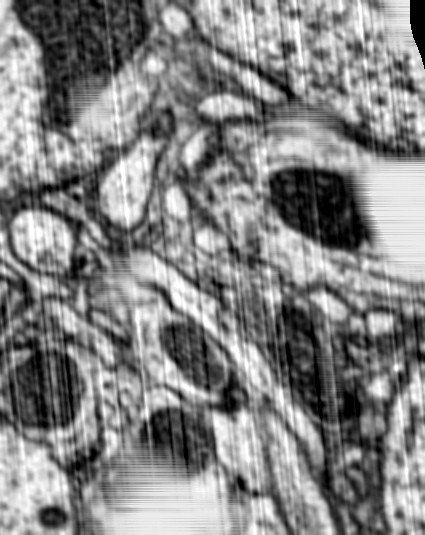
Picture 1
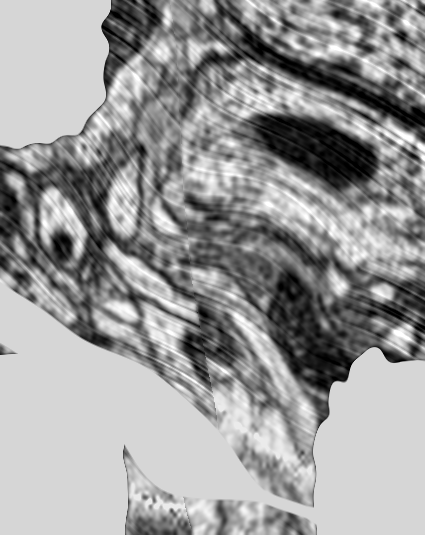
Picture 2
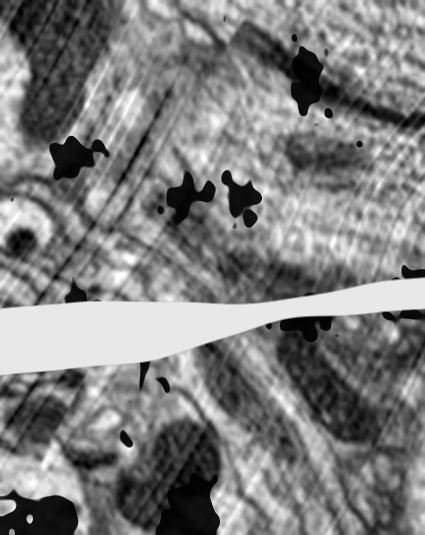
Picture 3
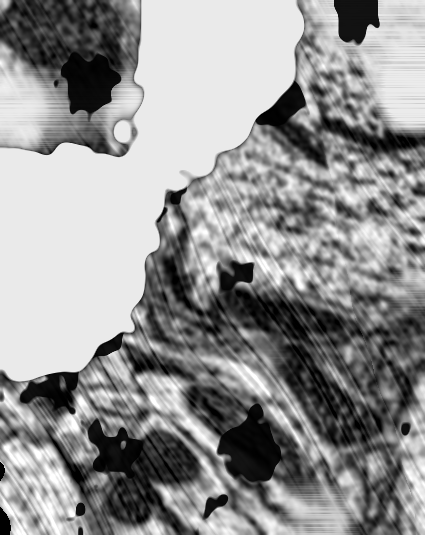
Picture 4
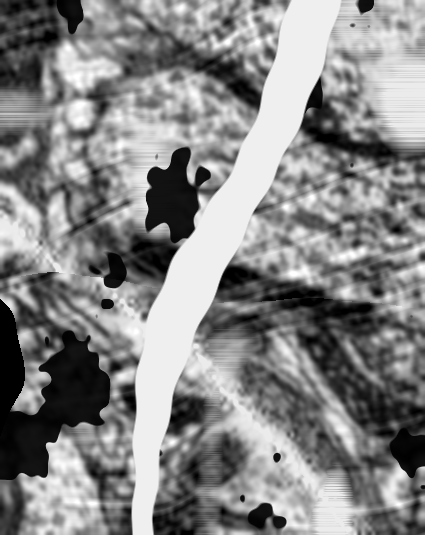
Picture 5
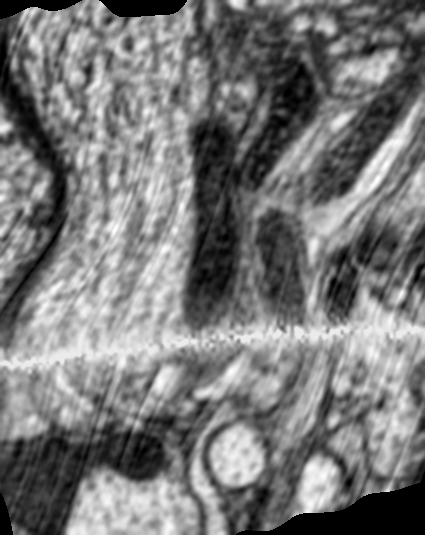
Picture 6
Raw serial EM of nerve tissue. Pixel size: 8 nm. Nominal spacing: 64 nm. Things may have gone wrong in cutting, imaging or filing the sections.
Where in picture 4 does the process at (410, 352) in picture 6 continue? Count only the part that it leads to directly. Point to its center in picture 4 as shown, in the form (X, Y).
(48, 406)

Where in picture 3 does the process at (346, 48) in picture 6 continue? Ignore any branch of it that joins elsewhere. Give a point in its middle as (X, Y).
(383, 465)

